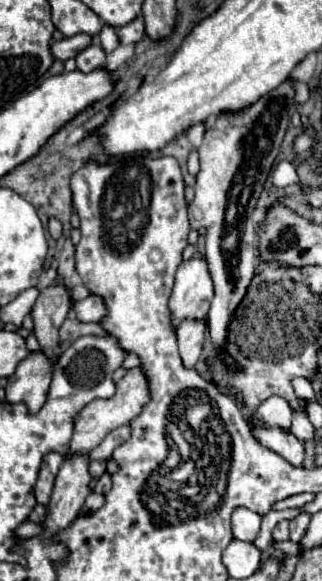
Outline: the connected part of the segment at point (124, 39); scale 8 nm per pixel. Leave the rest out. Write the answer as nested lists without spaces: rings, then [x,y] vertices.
[[[136,16],[132,22],[118,28],[118,38],[122,44],[136,44],[144,36],[146,36],[146,32],[144,32],[144,18],[142,16]]]

